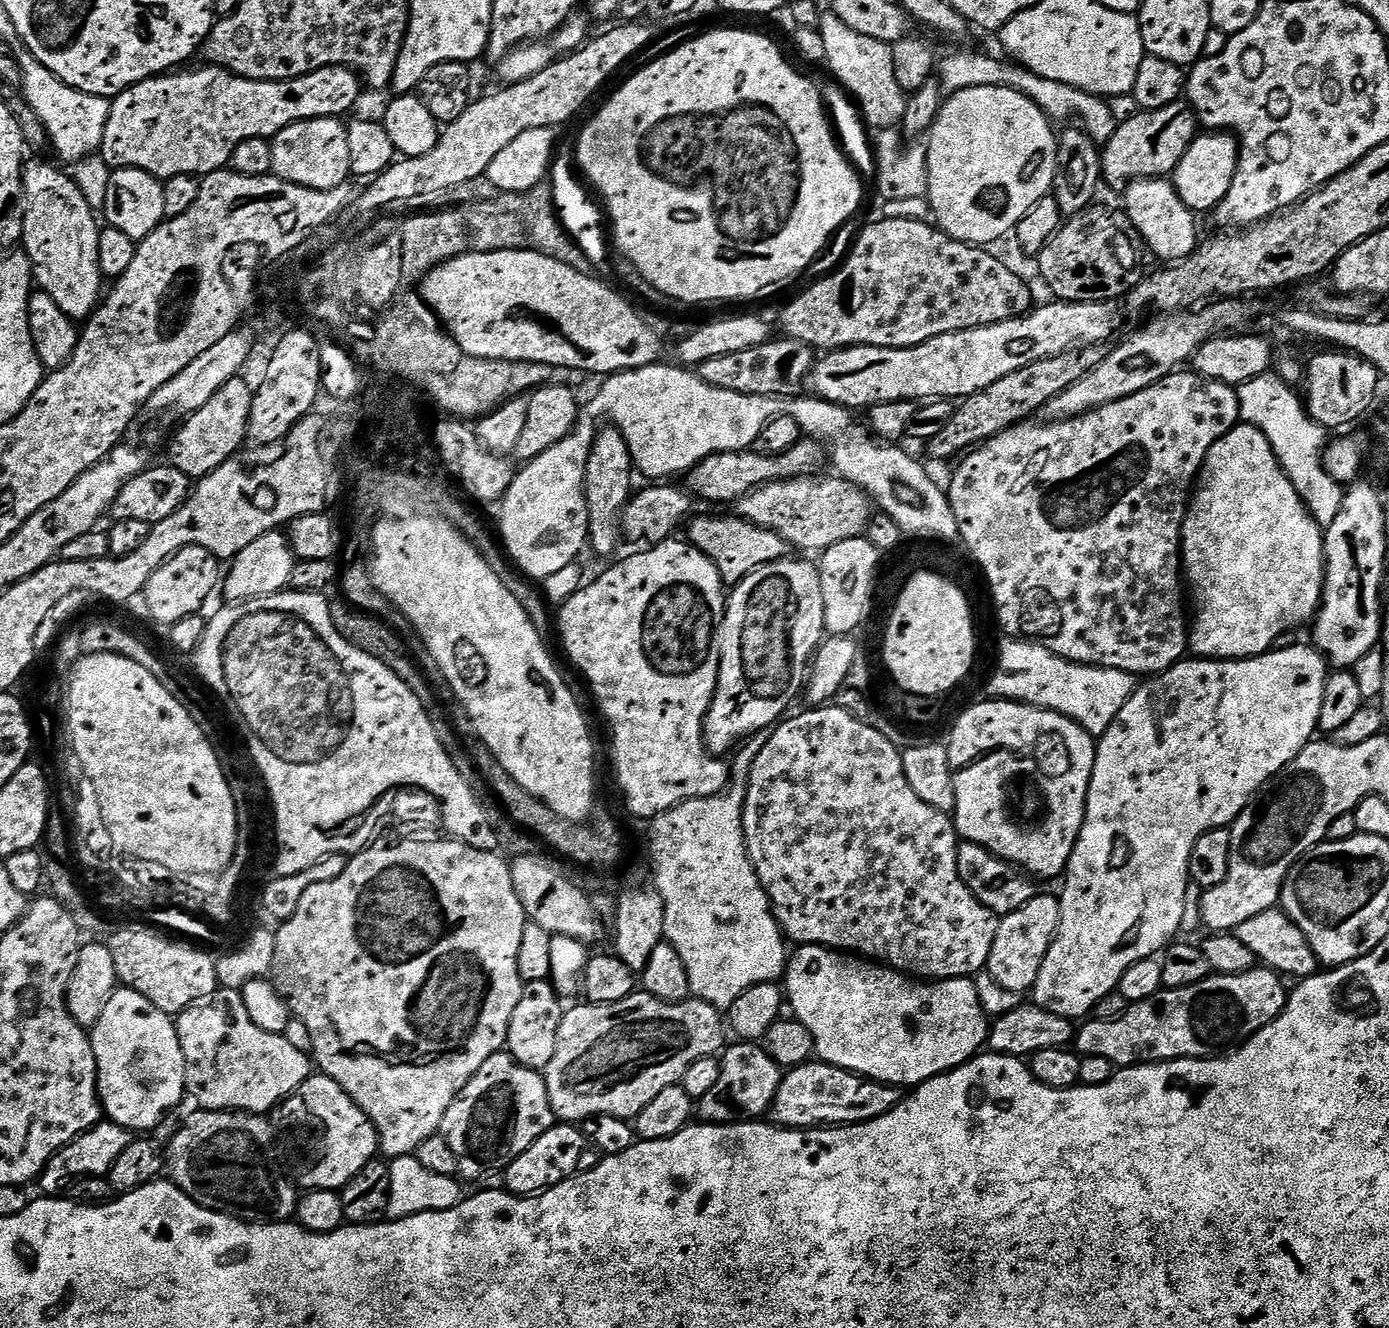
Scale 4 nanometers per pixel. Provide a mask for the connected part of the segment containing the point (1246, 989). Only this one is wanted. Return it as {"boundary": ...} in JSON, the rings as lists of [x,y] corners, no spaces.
{"boundary":[[[1257,966],[1242,974],[1210,974],[1205,980],[1189,988],[1164,988],[1150,998],[1129,1003],[1125,1013],[1116,1019],[1092,1018],[1084,1022],[1089,1024],[1081,1023],[1074,1036],[1074,1048],[1081,1057],[1106,1058],[1117,1069],[1131,1068],[1133,1064],[1150,1064],[1166,1060],[1212,1058],[1243,1044],[1258,1030],[1274,1022],[1278,1014],[1282,1014],[1290,995],[1289,989],[1284,989],[1283,982],[1285,983],[1281,973],[1267,966]]]}

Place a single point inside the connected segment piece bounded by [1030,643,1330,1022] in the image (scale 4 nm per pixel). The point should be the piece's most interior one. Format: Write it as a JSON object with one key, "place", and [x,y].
{"place":[1194,744]}

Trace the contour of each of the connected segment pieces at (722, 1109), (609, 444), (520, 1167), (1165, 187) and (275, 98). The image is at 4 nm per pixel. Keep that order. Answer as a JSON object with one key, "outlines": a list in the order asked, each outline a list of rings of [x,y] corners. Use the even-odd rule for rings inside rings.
{"outlines":[[[[736,1042],[736,1045],[725,1047],[720,1060],[720,1077],[714,1086],[700,1101],[698,1101],[698,1116],[705,1124],[742,1124],[756,1122],[761,1119],[763,1112],[767,1113],[772,1107],[778,1094],[778,1086],[782,1079],[782,1070],[770,1058],[770,1054],[756,1042]]],[[[604,427],[596,433],[584,475],[584,497],[588,503],[588,538],[590,548],[600,556],[610,555],[619,544],[622,544],[622,513],[634,492],[634,465],[630,446],[616,427]]],[[[560,1122],[538,1137],[526,1154],[510,1162],[510,1166],[504,1169],[505,1186],[513,1196],[534,1196],[558,1186],[563,1180],[569,1180],[581,1170],[596,1167],[597,1163],[597,1153],[590,1147],[590,1141],[583,1131],[571,1123]]],[[[1153,178],[1151,180],[1133,180],[1123,189],[1123,211],[1128,213],[1132,227],[1136,229],[1139,239],[1157,256],[1160,262],[1179,262],[1185,260],[1197,246],[1197,213],[1191,212],[1178,198],[1176,187],[1171,179]]],[[[203,66],[197,72],[184,72],[188,70],[180,70],[175,74],[165,74],[162,76],[154,76],[150,80],[143,80],[140,84],[135,84],[133,88],[115,97],[111,101],[109,110],[109,120],[105,126],[105,134],[101,140],[98,155],[101,160],[108,163],[109,169],[115,170],[118,168],[137,168],[143,172],[149,172],[150,175],[159,178],[161,181],[169,180],[175,176],[194,176],[203,178],[210,172],[219,172],[229,167],[232,159],[232,152],[242,142],[246,142],[255,136],[263,136],[271,138],[277,136],[280,131],[286,126],[296,124],[300,120],[317,120],[318,118],[333,118],[347,117],[347,112],[355,106],[360,100],[360,88],[362,89],[362,80],[353,69],[347,66],[337,66],[335,68],[323,68],[317,72],[311,72],[305,76],[299,76],[293,80],[247,80],[241,76],[236,76],[233,72],[225,72],[223,68],[215,66]]]]}

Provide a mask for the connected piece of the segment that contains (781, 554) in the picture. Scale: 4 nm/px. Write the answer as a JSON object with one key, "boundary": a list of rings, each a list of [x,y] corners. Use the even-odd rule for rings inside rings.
{"boundary":[[[700,516],[692,525],[687,525],[687,539],[702,554],[706,554],[714,562],[721,577],[728,586],[735,586],[749,576],[755,568],[763,564],[773,564],[775,560],[785,559],[789,555],[790,545],[776,532],[759,528],[746,520],[715,520],[712,516]]]}

